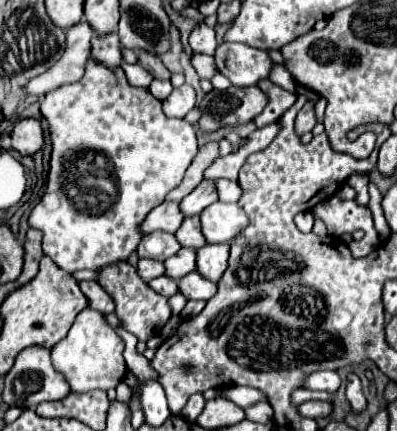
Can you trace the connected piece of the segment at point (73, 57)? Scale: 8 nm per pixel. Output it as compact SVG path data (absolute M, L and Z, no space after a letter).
M82 18L78 24L70 26L66 30L64 56L48 72L30 80L30 84L26 88L28 94L44 96L52 88L78 82L84 76L84 68L86 68L86 62L90 56L90 38L92 36L94 36L94 30L86 18Z

